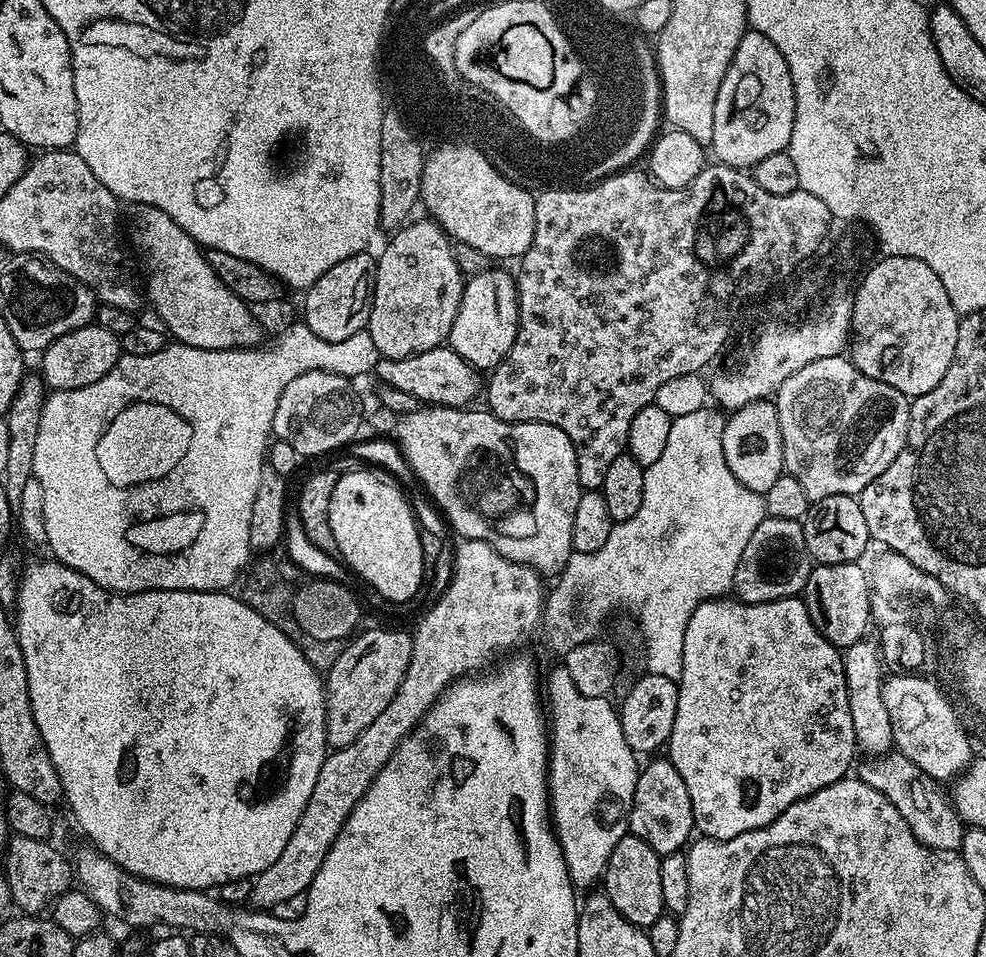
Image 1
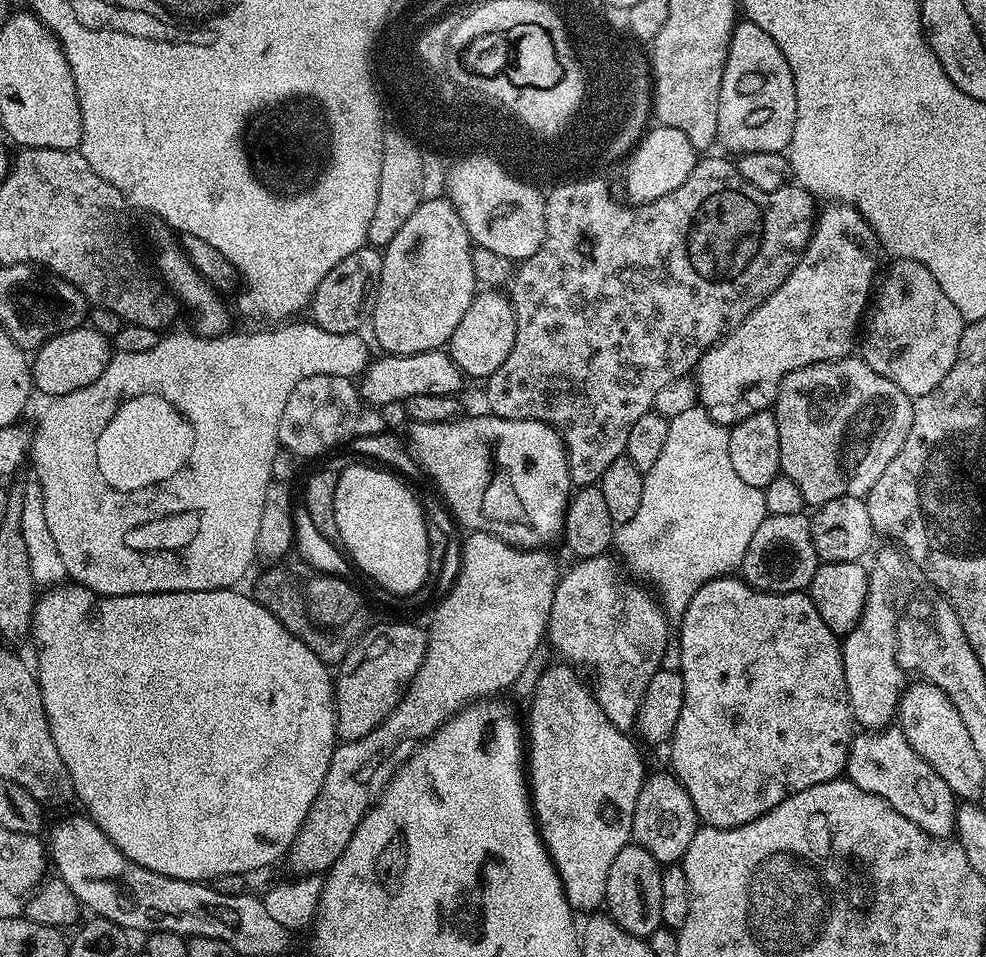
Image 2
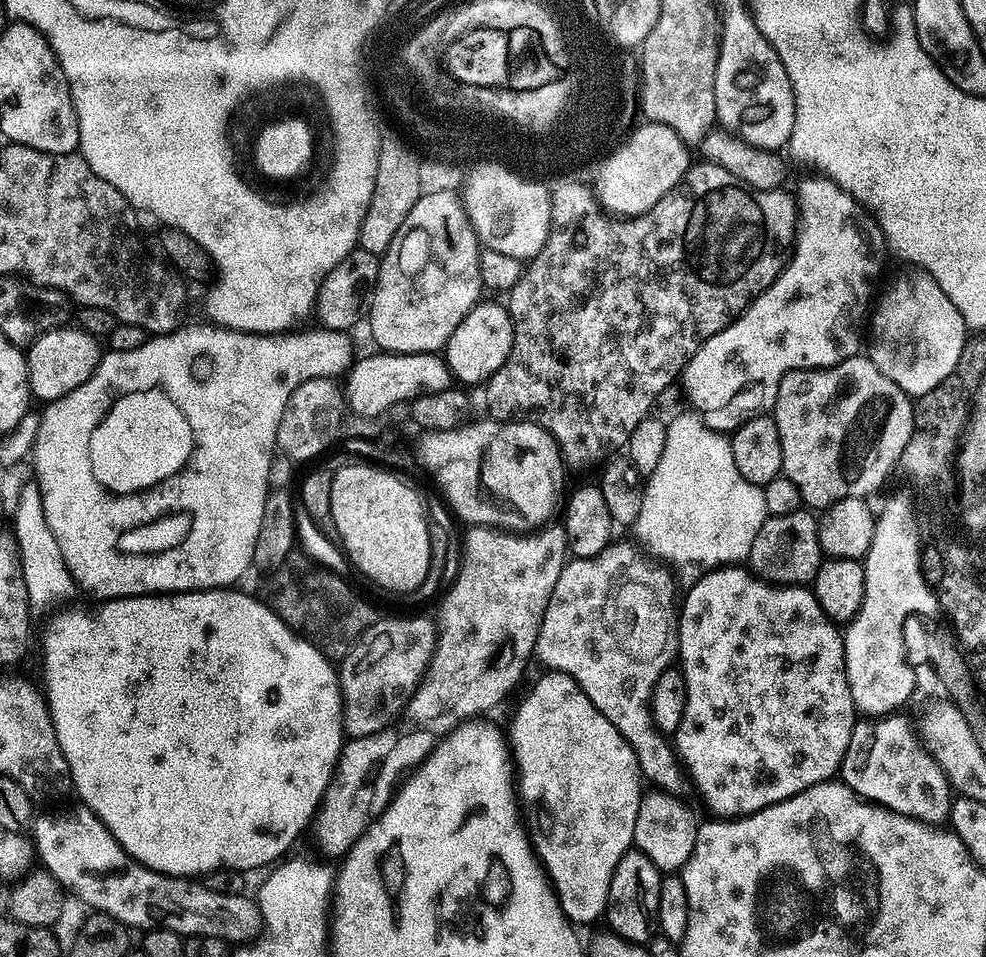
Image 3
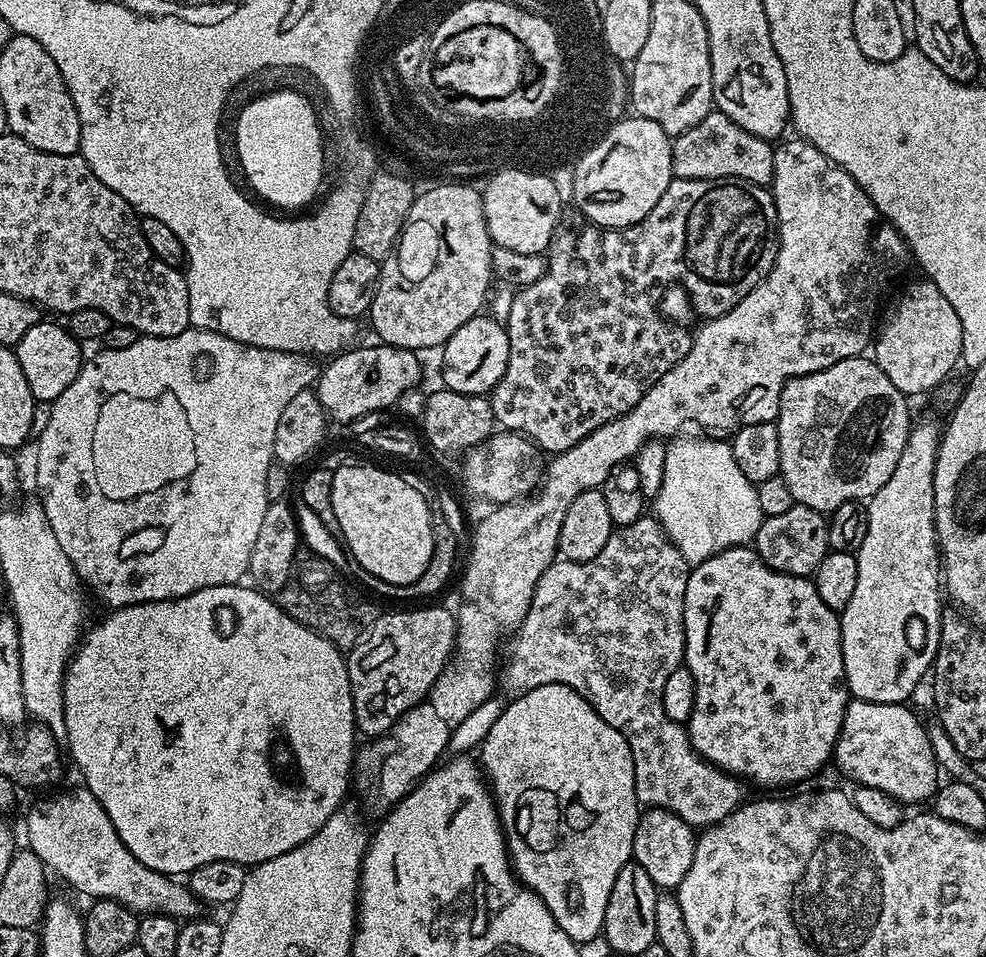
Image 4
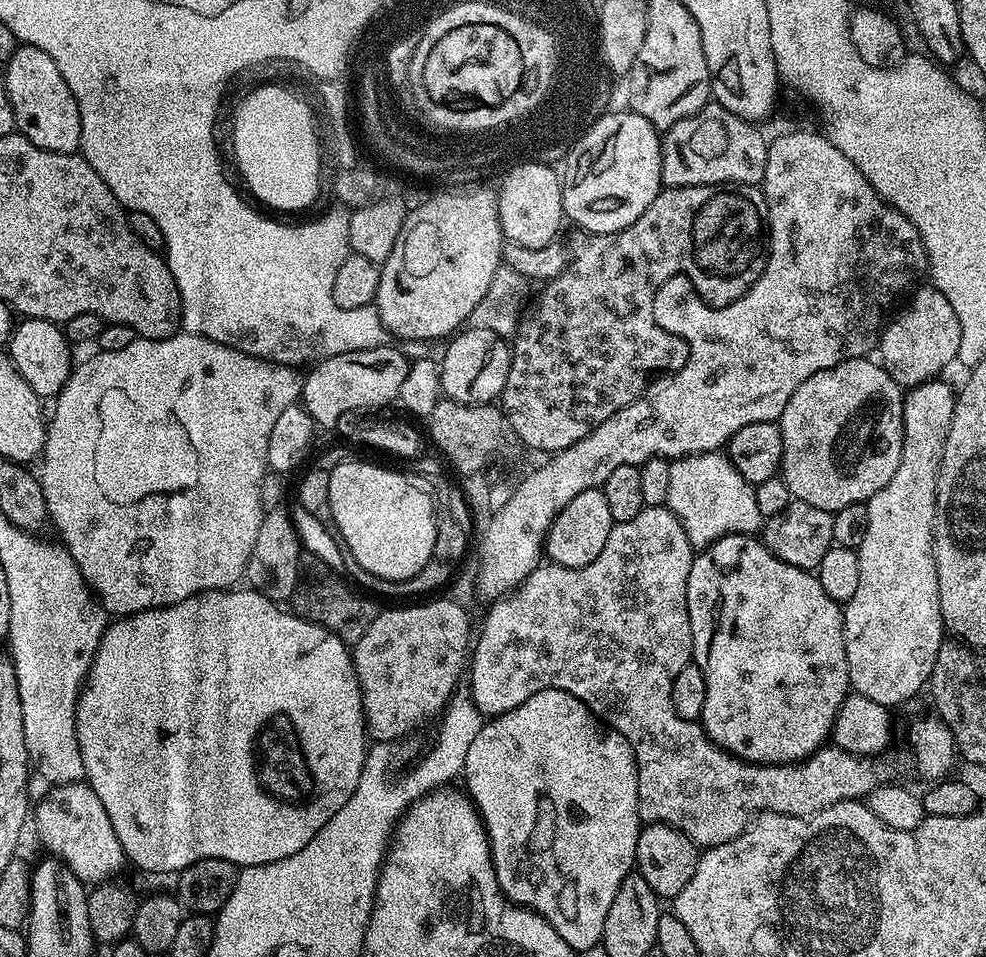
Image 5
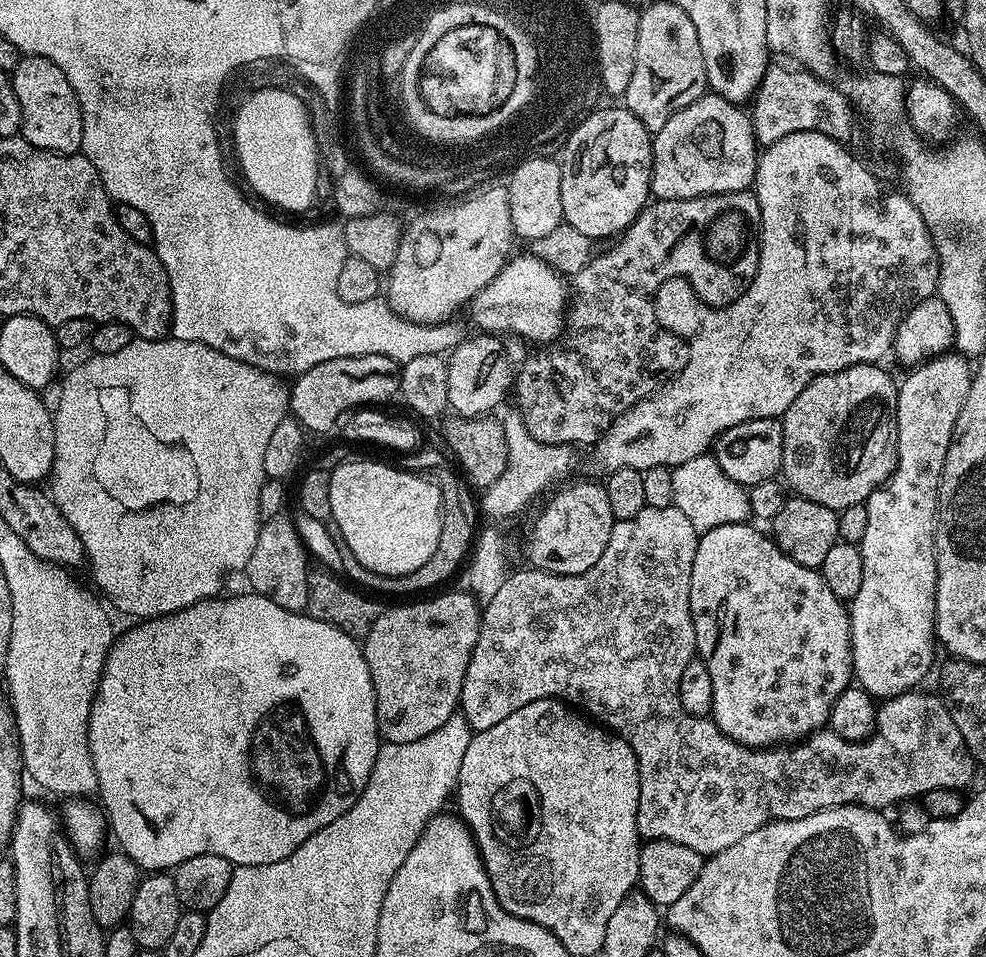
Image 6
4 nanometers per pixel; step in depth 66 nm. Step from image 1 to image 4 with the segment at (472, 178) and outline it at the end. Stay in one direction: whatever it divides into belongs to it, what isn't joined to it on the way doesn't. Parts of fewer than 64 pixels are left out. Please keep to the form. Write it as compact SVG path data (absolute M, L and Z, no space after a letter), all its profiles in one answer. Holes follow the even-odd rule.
M503 171L487 177L486 184L482 188L484 213L493 245L506 250L518 250L518 254L547 253L556 223L562 215L560 192L555 182L543 171L535 176Z

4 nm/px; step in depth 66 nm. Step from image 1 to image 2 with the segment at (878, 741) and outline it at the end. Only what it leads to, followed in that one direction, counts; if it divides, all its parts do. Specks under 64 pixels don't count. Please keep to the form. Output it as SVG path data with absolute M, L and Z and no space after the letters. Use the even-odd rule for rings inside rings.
M899 551L896 552L882 553L876 569L871 569L868 601L864 603L864 613L860 615L854 630L847 633L842 640L846 690L852 707L852 719L864 730L883 730L889 727L897 715L901 693L906 688L906 673L897 670L892 660L894 649L891 607L898 599L897 593L892 593L892 583L896 580L901 556Z

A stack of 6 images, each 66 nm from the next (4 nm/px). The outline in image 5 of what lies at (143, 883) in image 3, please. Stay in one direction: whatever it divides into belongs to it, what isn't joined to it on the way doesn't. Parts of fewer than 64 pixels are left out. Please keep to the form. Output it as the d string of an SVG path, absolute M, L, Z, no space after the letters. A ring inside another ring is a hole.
M84 782L61 784L47 790L49 792L37 804L35 801L30 816L31 823L36 823L37 838L48 851L45 853L64 863L85 885L95 886L111 881L115 877L112 875L126 864L126 857L98 794L94 794L94 790Z

